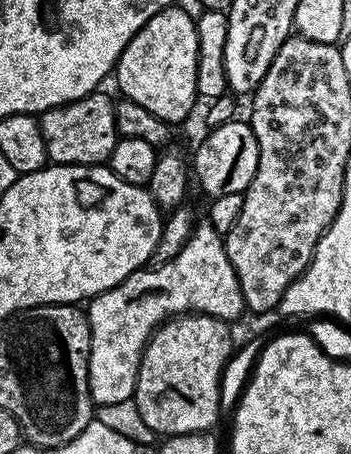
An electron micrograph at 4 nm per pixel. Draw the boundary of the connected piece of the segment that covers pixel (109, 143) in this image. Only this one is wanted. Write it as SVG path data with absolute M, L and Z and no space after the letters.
M102 94L85 95L83 99L67 103L65 107L53 107L41 112L44 145L48 149L48 160L51 164L88 167L102 165L109 160L120 136L114 112L115 100Z

